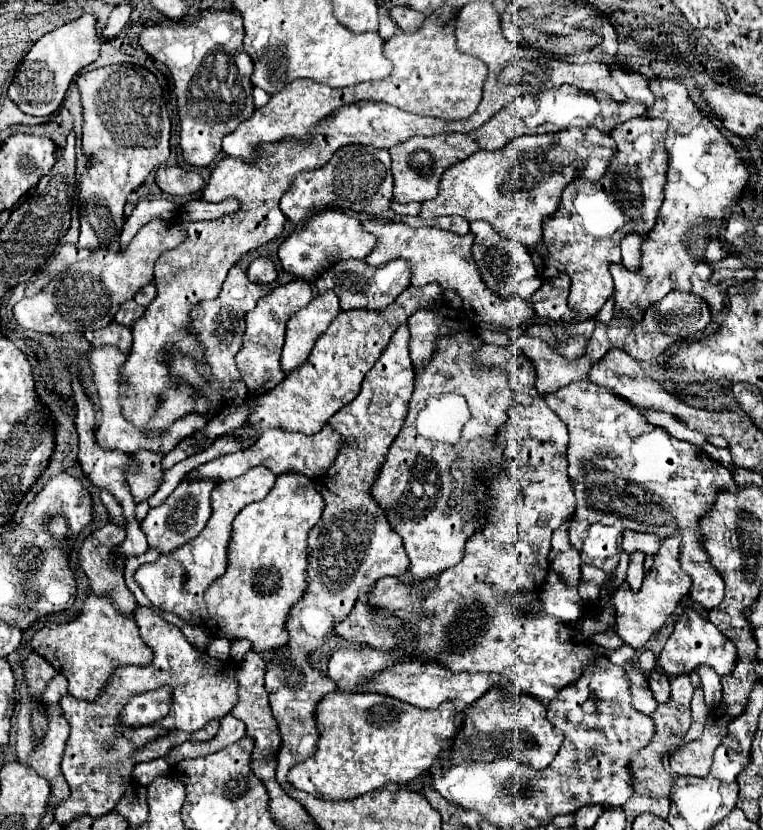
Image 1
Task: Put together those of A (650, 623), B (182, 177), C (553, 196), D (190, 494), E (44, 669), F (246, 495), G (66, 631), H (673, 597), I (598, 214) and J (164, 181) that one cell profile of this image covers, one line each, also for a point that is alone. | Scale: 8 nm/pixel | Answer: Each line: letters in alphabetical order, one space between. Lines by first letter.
A H
B J
C
D
E
F
G
I

